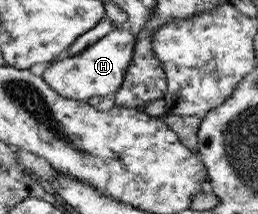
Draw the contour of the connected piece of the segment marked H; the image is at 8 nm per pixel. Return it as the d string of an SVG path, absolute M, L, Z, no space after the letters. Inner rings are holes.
M116 28L96 41L79 56L64 60L57 59L39 69L45 81L65 97L88 100L91 97L110 96L123 87L124 77L135 57L136 35L127 30Z

